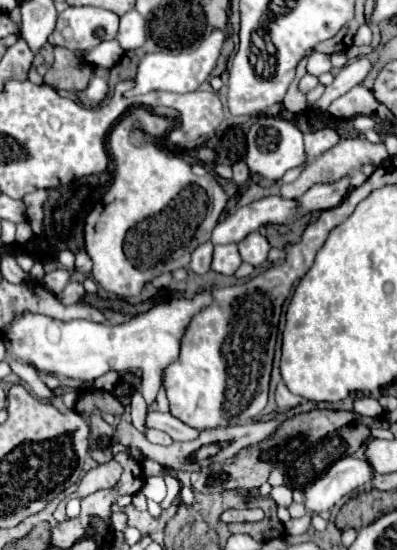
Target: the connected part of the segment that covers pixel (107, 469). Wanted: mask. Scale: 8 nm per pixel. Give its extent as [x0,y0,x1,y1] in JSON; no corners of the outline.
[76,460,122,498]

